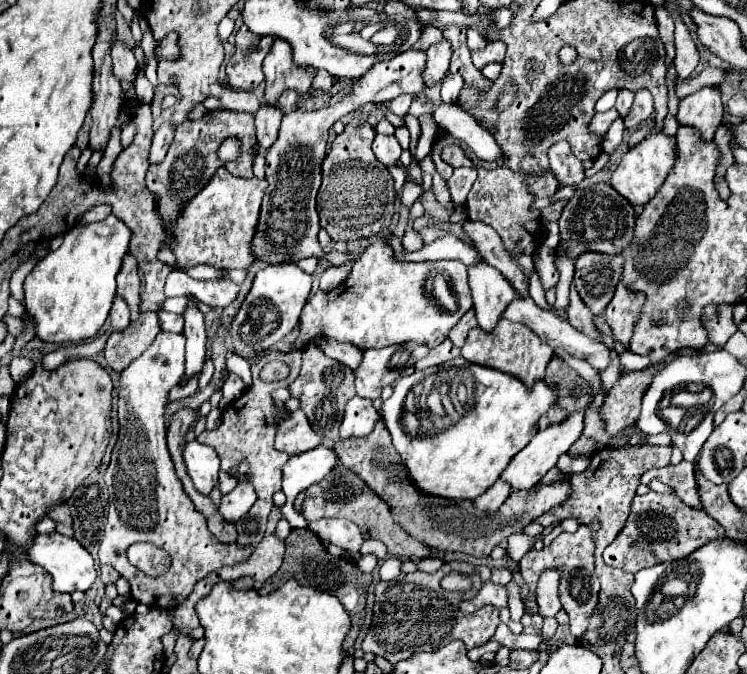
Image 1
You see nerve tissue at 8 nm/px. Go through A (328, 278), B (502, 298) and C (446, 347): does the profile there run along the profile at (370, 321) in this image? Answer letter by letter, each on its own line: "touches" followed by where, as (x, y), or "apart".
A: touches (341, 283)
B: touches (469, 288)
C: touches (439, 343)

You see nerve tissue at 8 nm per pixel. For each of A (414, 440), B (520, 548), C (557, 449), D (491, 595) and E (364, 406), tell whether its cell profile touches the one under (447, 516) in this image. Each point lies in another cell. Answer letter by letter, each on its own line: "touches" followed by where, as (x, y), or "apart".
A: touches (408, 474)
B: touches (515, 533)
C: touches (525, 489)
D: apart
E: touches (360, 436)

